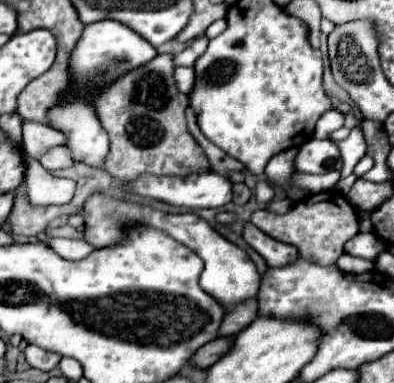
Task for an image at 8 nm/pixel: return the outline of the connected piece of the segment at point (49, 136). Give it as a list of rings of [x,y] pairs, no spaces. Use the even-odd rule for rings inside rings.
[[[23,120],[23,136],[25,136],[27,152],[37,160],[47,148],[65,144],[65,136],[61,136],[57,130],[39,122],[29,122],[29,120]]]

